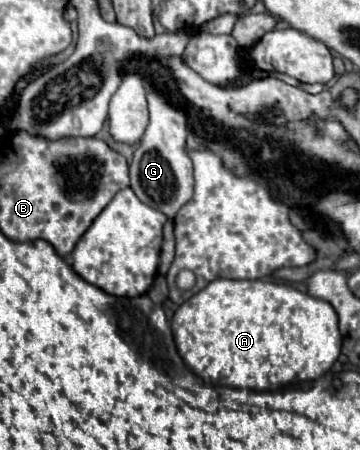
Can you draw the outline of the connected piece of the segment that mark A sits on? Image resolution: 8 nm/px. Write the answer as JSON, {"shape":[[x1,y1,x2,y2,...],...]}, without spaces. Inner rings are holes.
{"shape":[[217,278,179,306,171,328,185,364,205,382,231,388,275,390,295,380,315,380,325,374,341,354,341,334,333,306,281,281]]}

